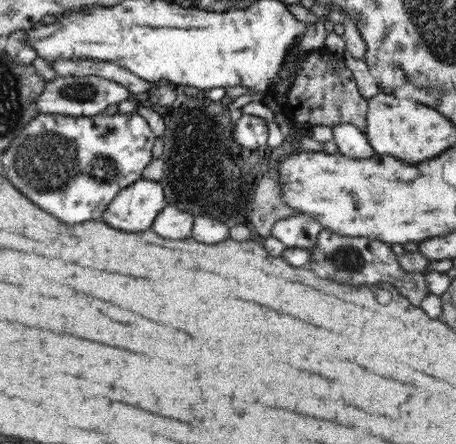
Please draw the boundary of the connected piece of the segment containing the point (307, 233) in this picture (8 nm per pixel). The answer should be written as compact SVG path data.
M302 213L278 220L270 235L280 239L286 248L310 249L316 244L316 238L322 229L318 220Z

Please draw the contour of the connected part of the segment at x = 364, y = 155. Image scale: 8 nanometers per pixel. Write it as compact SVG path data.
M339 124L332 127L333 141L339 152L353 159L367 159L376 155L365 132L353 124Z

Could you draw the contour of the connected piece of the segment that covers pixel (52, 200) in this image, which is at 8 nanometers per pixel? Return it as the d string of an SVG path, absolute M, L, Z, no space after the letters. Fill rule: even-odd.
M141 111L79 117L40 113L24 126L2 152L3 174L20 193L62 222L78 224L100 221L102 213L116 194L141 178L142 171L153 159L154 140L156 135Z

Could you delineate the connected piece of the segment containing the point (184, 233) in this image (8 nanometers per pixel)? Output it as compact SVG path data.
M166 205L151 224L154 232L162 238L185 239L191 236L195 216L172 205Z

